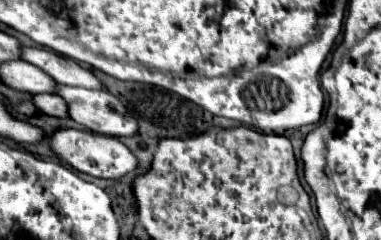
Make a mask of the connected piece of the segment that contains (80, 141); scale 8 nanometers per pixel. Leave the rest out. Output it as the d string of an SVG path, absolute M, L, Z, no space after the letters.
M58 130L52 136L48 136L52 150L68 162L78 172L90 174L94 178L106 178L106 180L118 180L138 168L138 158L118 140L104 134L94 132L82 132L82 130Z

